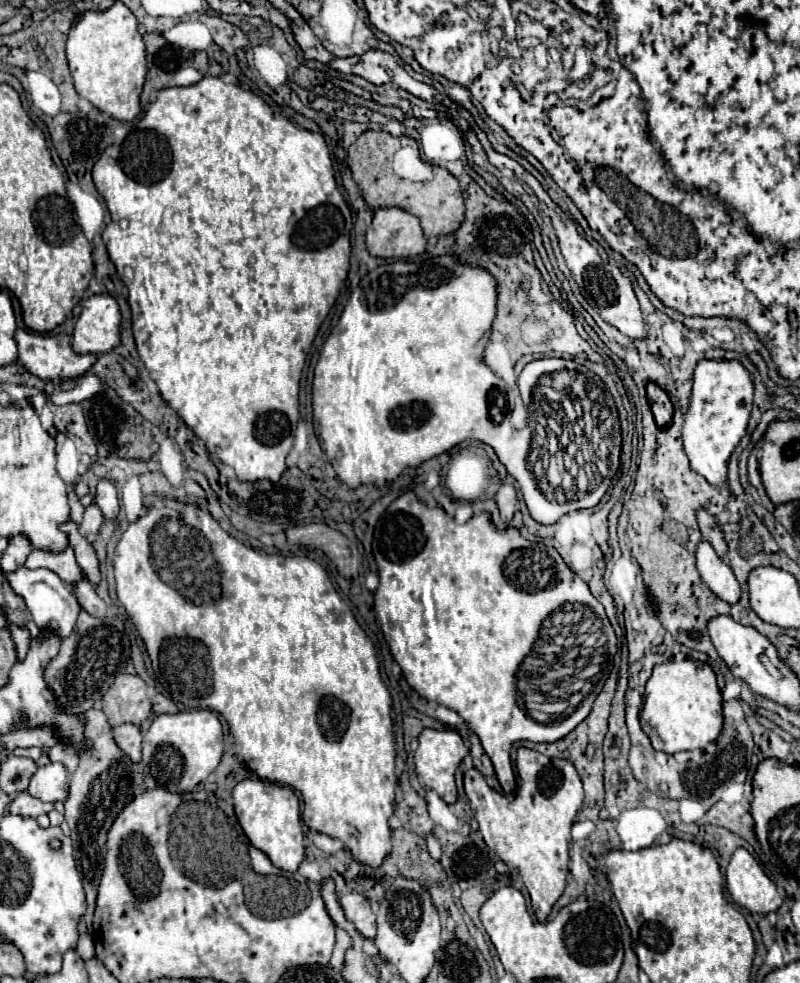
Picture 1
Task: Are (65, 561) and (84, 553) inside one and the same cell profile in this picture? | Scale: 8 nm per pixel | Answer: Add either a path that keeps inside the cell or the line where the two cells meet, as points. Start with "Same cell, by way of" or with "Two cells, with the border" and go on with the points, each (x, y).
Two cells, with the border (69, 546), (73, 548), (75, 559), (77, 560), (77, 565), (79, 565), (79, 567), (81, 568), (84, 578)

